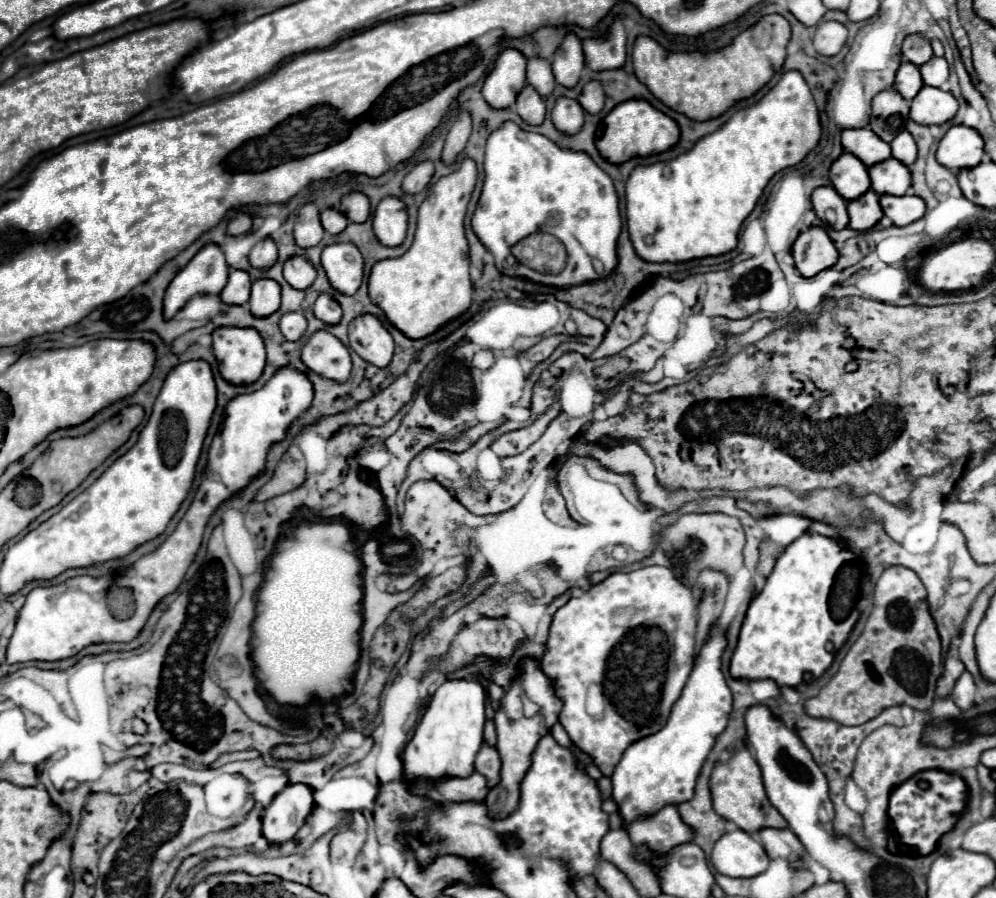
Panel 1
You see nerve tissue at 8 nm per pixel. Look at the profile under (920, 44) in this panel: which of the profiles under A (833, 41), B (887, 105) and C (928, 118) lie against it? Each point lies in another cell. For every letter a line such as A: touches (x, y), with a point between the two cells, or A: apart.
A: apart
B: apart
C: apart

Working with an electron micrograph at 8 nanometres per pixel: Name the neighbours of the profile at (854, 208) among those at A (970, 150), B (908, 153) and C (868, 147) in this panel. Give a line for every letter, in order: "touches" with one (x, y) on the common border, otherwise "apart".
A: apart
B: apart
C: apart

